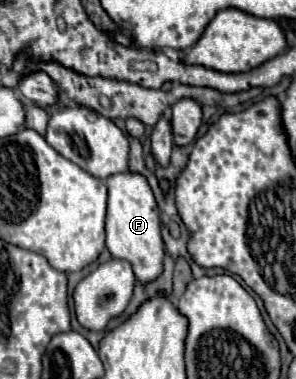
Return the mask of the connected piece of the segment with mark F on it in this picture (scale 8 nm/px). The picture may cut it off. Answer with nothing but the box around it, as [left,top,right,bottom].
[107,172,163,282]

